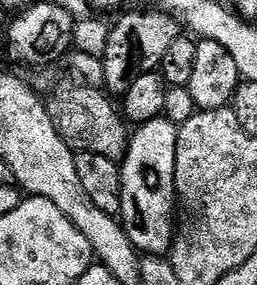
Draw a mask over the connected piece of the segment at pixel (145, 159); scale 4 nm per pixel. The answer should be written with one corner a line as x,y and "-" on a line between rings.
162,118
140,125
132,133
128,153
121,164
121,183
123,185
123,208
133,212
133,225
127,231
133,244
141,254
165,254
171,244
161,240
161,216
178,215
179,172
179,128
172,120

